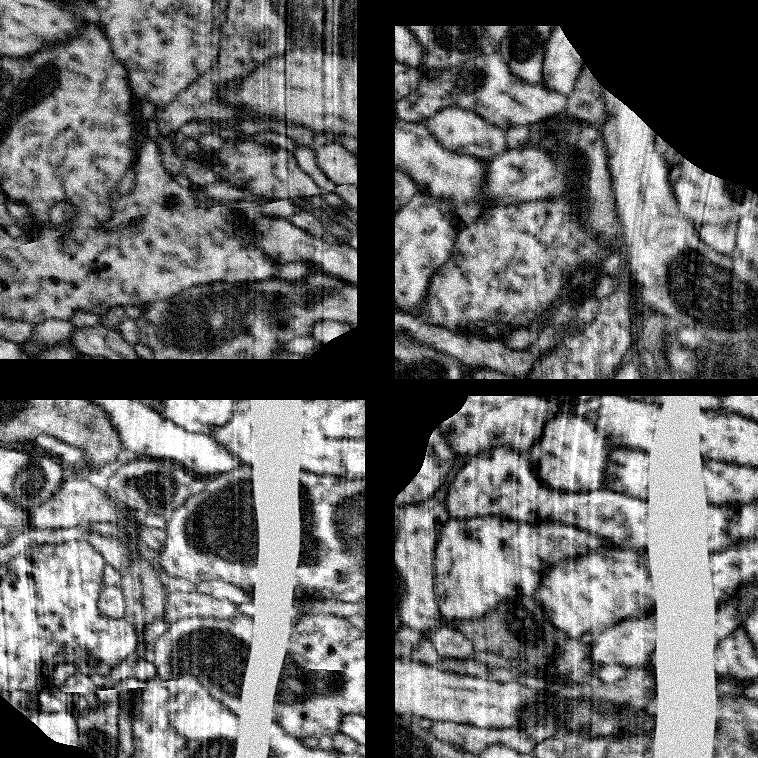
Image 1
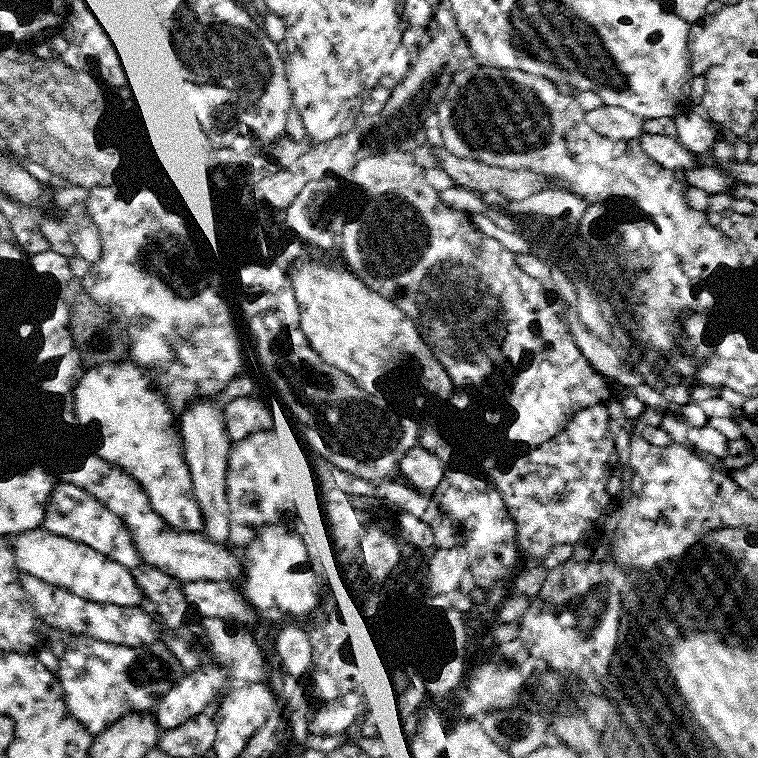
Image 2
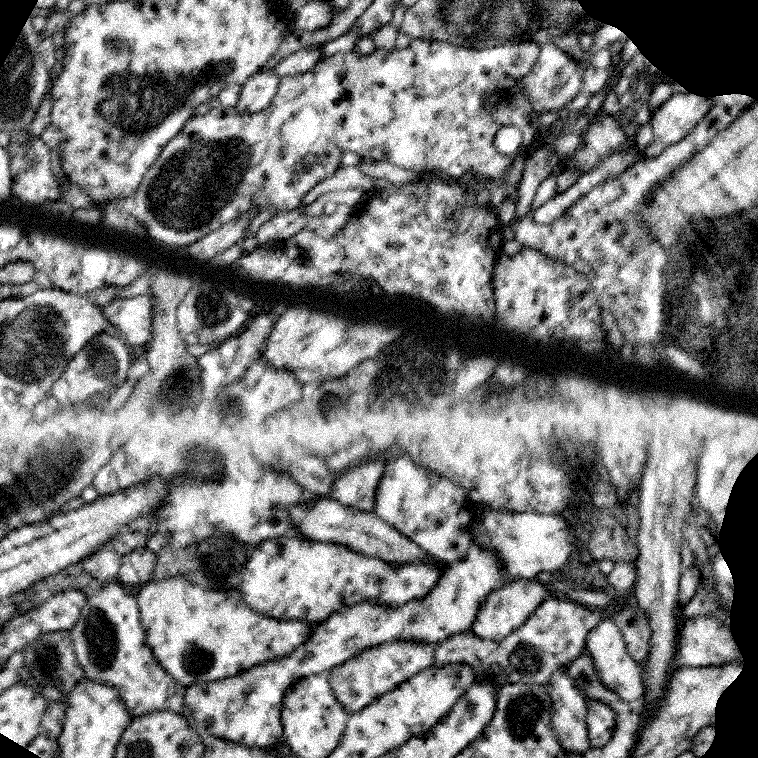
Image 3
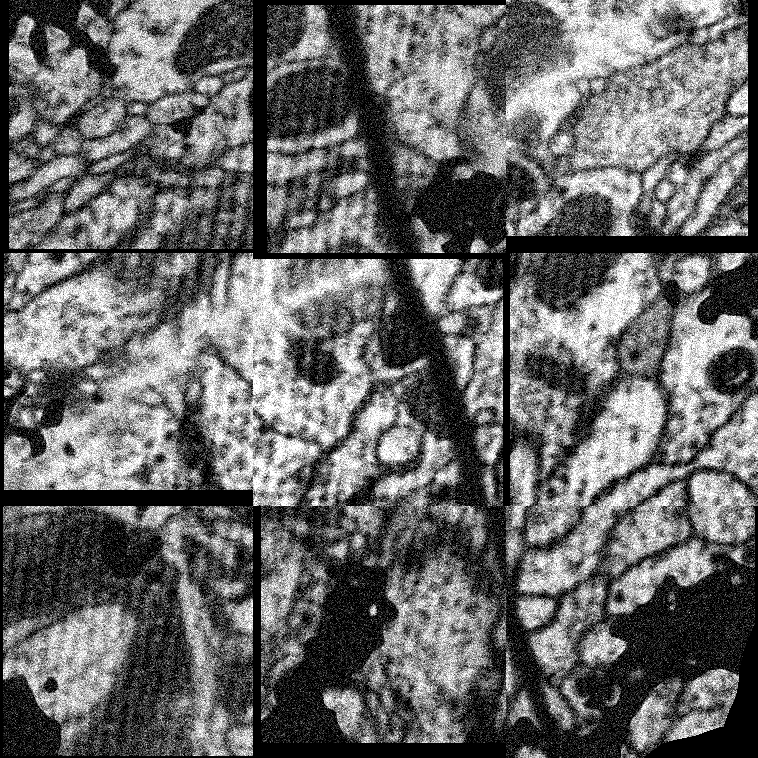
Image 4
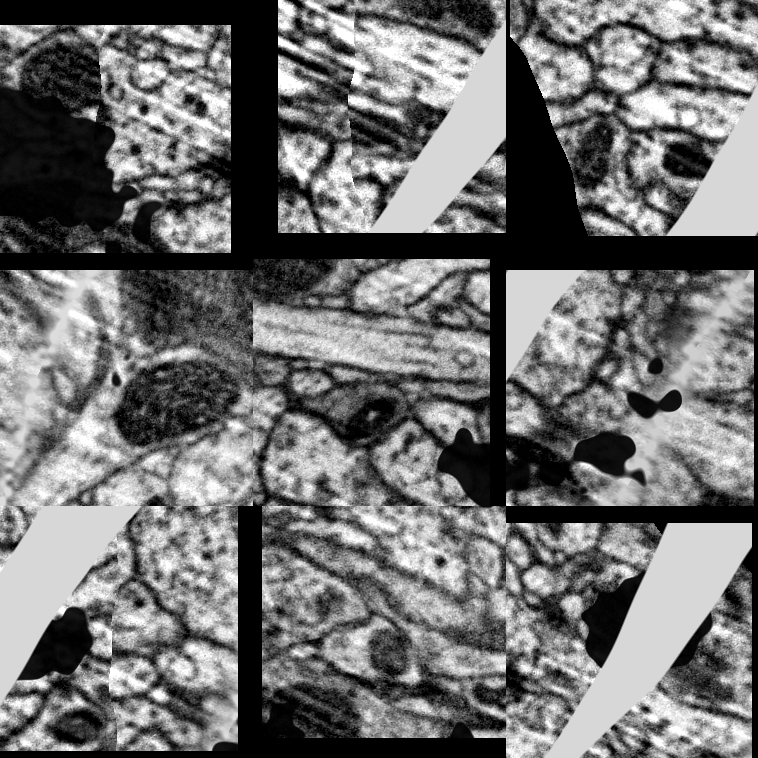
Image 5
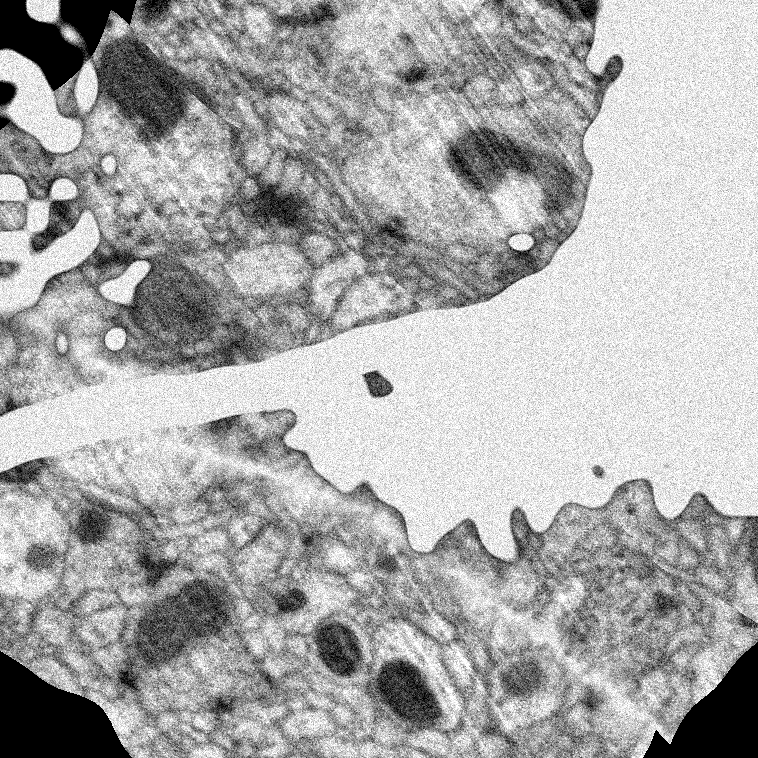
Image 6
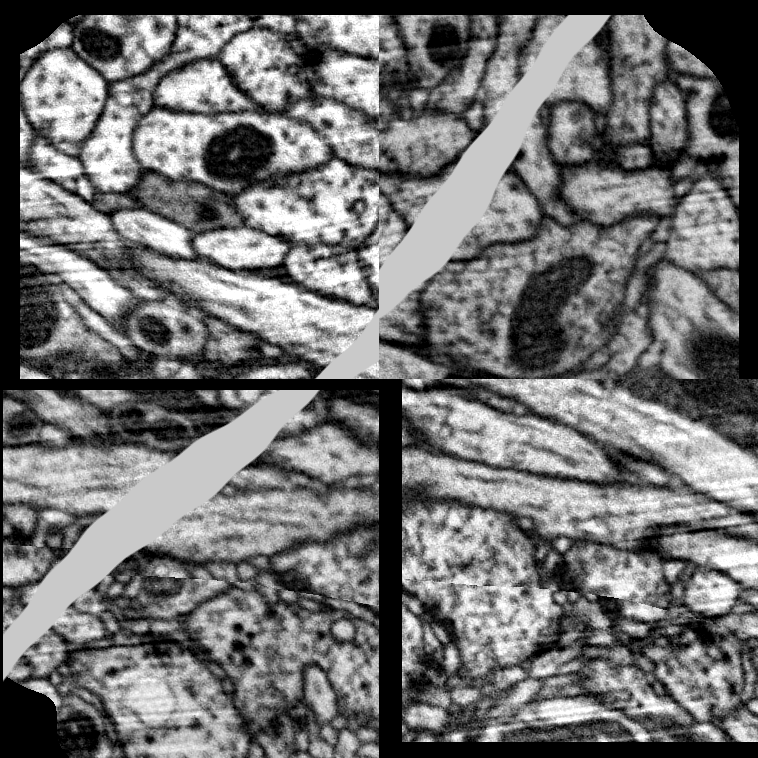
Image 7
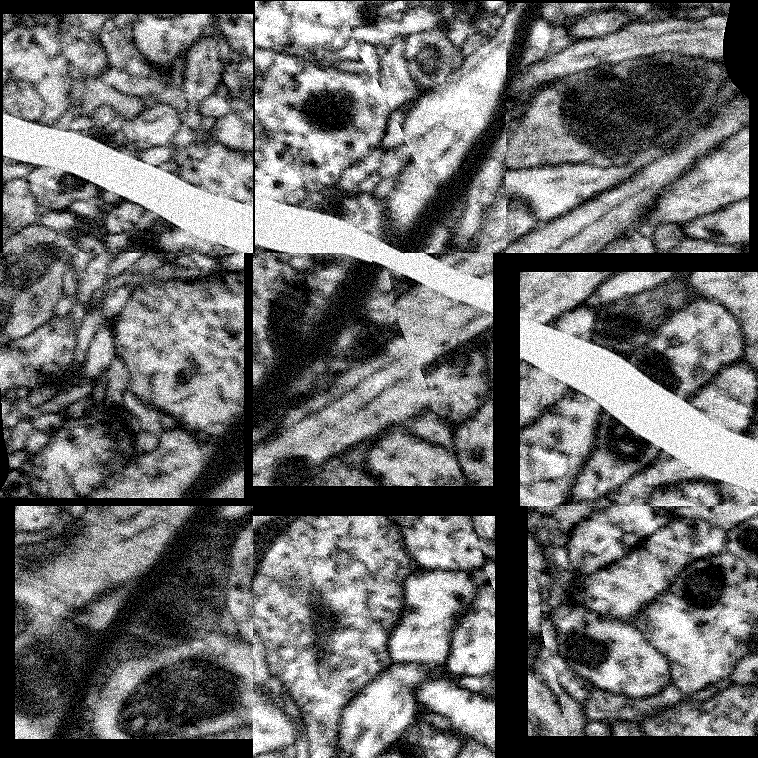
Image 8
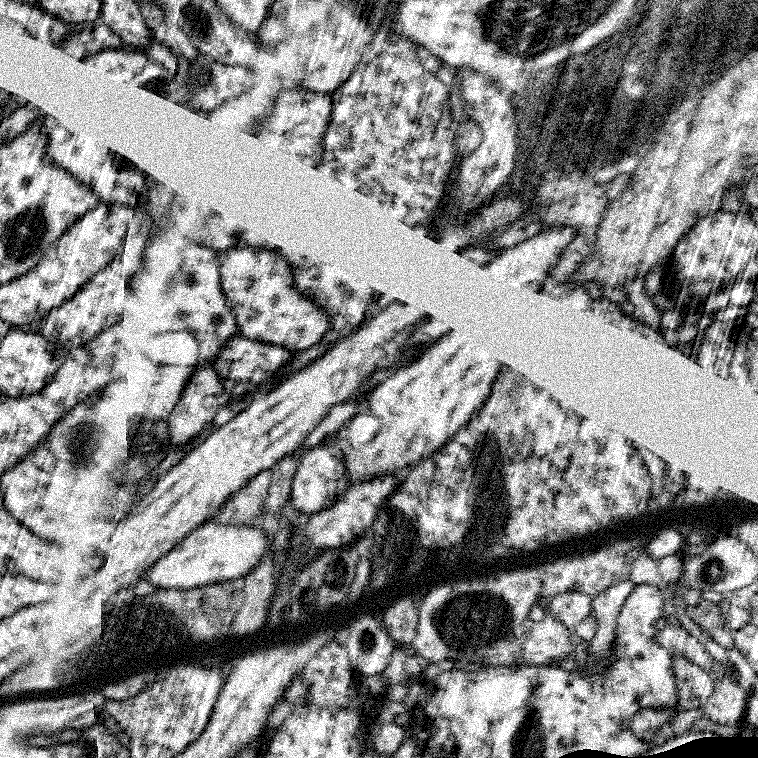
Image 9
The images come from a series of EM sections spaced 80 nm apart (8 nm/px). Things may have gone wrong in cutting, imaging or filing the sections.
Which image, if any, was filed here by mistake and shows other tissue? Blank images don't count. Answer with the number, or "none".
6

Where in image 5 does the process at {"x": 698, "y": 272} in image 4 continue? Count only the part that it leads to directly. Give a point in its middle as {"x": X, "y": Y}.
{"x": 312, "y": 384}

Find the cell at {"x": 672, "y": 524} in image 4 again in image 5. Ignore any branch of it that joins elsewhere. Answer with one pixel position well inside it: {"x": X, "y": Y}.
{"x": 696, "y": 63}

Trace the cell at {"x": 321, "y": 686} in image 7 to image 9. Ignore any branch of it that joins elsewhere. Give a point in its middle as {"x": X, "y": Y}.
{"x": 567, "y": 607}

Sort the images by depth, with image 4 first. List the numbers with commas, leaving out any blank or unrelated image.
4, 2, 3, 1, 5, 9, 8, 7

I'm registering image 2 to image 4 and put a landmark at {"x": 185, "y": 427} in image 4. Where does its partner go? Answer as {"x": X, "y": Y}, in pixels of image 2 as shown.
{"x": 623, "y": 467}

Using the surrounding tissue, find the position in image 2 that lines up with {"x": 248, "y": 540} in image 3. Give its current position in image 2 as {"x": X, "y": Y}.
{"x": 143, "y": 351}

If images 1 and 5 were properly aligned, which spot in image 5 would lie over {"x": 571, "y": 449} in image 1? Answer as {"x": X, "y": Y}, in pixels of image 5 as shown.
{"x": 618, "y": 67}

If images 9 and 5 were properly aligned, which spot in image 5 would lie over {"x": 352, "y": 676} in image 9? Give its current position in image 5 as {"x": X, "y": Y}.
{"x": 451, "y": 536}

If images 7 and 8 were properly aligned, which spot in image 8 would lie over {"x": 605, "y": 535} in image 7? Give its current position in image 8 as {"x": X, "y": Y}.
{"x": 132, "y": 481}

